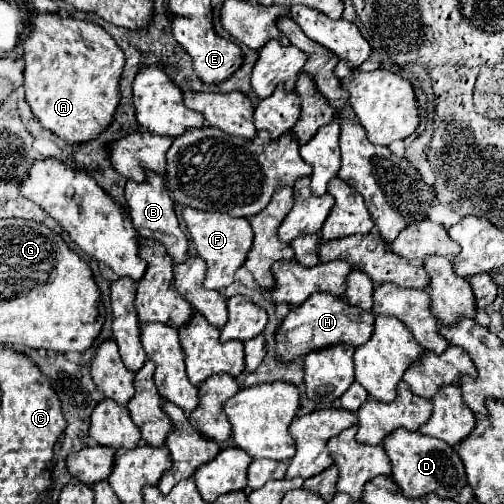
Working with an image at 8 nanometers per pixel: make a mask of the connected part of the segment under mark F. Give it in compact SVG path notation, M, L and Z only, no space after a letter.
M192 207L184 209L184 221L186 221L190 237L196 245L198 255L208 265L204 287L216 289L216 291L228 287L234 281L234 273L244 265L246 255L252 247L254 233L252 233L250 221L248 219L236 219L236 217L230 217L230 215L220 213L220 211L198 211Z

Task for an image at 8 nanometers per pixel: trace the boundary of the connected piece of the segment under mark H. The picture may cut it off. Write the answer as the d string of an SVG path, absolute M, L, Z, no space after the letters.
M314 293L302 305L294 307L278 329L278 361L294 361L300 355L308 355L314 349L322 349L336 343L352 343L364 345L374 331L374 315L360 307L352 307L342 297L334 297L330 293Z

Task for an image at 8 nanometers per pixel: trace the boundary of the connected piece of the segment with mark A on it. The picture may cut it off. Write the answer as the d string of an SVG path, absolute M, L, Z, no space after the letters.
M38 13L32 19L32 31L24 41L24 63L26 101L34 117L42 123L42 127L56 133L70 145L88 143L108 129L114 119L114 111L120 103L120 77L126 57L118 43L100 25L72 17Z

